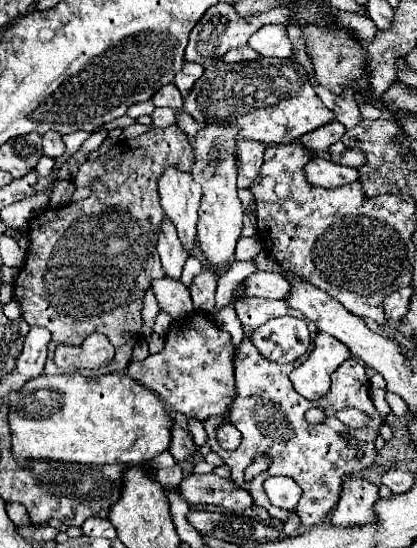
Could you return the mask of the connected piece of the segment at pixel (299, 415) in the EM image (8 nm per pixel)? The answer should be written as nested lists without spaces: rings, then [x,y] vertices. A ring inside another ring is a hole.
[[[241,298],[241,300],[239,300],[239,302],[237,302],[237,304],[235,304],[235,312],[237,312],[237,318],[239,318],[239,320],[241,320],[241,324],[243,324],[243,330],[245,330],[245,336],[247,336],[247,338],[245,338],[245,340],[243,340],[243,344],[241,344],[241,346],[239,346],[239,350],[237,350],[237,354],[235,354],[235,386],[237,386],[237,396],[235,396],[235,404],[231,404],[231,412],[229,412],[229,416],[227,416],[227,418],[229,418],[229,422],[231,422],[231,424],[233,424],[233,426],[235,426],[235,428],[237,428],[237,430],[239,430],[239,432],[241,432],[241,444],[239,444],[239,448],[237,448],[237,450],[225,450],[225,448],[221,448],[221,446],[219,446],[219,442],[217,442],[217,438],[215,438],[215,432],[217,432],[217,428],[219,428],[219,426],[223,426],[223,424],[225,424],[225,420],[221,420],[221,418],[211,418],[211,420],[207,420],[207,424],[205,424],[205,430],[207,430],[207,436],[209,436],[209,440],[207,440],[207,444],[209,444],[209,446],[211,446],[211,450],[213,450],[213,452],[217,452],[217,454],[219,454],[219,456],[221,456],[221,458],[223,458],[223,460],[225,460],[225,464],[227,464],[227,466],[229,466],[229,470],[231,470],[231,476],[233,476],[233,480],[235,480],[235,484],[239,484],[239,486],[241,486],[241,488],[245,488],[245,490],[247,490],[247,492],[251,492],[251,496],[253,496],[253,502],[255,502],[255,504],[257,504],[257,506],[263,506],[263,508],[267,508],[267,512],[269,512],[269,516],[271,516],[271,518],[273,518],[273,520],[279,520],[279,522],[287,522],[287,518],[289,518],[289,510],[283,510],[283,508],[277,508],[277,506],[271,506],[271,502],[269,502],[269,498],[267,498],[267,494],[265,494],[265,490],[263,490],[263,482],[265,482],[265,480],[267,480],[267,478],[269,478],[269,476],[289,476],[289,478],[293,478],[293,480],[295,480],[295,482],[297,482],[297,484],[299,484],[299,486],[301,486],[301,490],[303,490],[303,496],[301,496],[301,500],[299,500],[299,504],[297,504],[297,508],[295,508],[295,512],[297,512],[297,516],[299,516],[299,520],[301,520],[301,524],[303,524],[303,526],[315,526],[315,524],[321,524],[321,522],[323,522],[323,520],[325,520],[325,518],[327,518],[327,516],[329,516],[329,512],[331,512],[331,510],[333,510],[333,508],[335,508],[335,506],[337,506],[337,500],[339,500],[339,492],[341,492],[341,482],[343,482],[343,478],[347,478],[347,476],[353,476],[353,474],[359,474],[359,472],[361,472],[361,470],[363,470],[363,468],[367,468],[367,466],[369,466],[369,464],[371,464],[371,462],[373,462],[373,458],[375,458],[375,454],[377,454],[377,450],[375,450],[375,444],[373,444],[373,442],[375,442],[375,438],[377,438],[377,434],[379,434],[379,426],[381,426],[381,424],[383,424],[383,416],[381,416],[381,414],[379,414],[379,412],[377,412],[377,410],[375,410],[375,406],[373,406],[373,402],[371,402],[371,396],[369,396],[369,380],[367,380],[367,376],[365,376],[365,368],[363,368],[363,364],[361,364],[361,372],[359,372],[359,378],[333,378],[333,384],[331,384],[331,392],[329,392],[329,396],[327,396],[327,398],[323,398],[323,400],[317,400],[317,402],[309,402],[309,400],[303,400],[303,396],[299,396],[299,394],[297,394],[297,392],[295,392],[295,390],[293,390],[293,388],[291,388],[291,382],[289,382],[289,378],[287,378],[287,376],[289,376],[289,372],[291,372],[291,370],[293,370],[293,368],[295,368],[295,366],[293,366],[293,364],[281,364],[281,366],[279,366],[279,364],[267,364],[267,360],[263,360],[263,358],[261,358],[261,356],[259,356],[259,352],[255,352],[255,346],[253,346],[253,344],[251,344],[251,340],[249,340],[249,334],[251,334],[251,332],[253,332],[253,330],[255,330],[255,328],[257,328],[257,326],[261,326],[261,324],[265,324],[265,322],[267,322],[267,320],[271,320],[271,318],[279,318],[279,316],[295,316],[295,318],[303,318],[303,314],[301,314],[301,312],[299,312],[299,310],[293,310],[293,308],[289,308],[289,306],[287,306],[287,304],[285,304],[285,300],[281,300],[281,302],[279,302],[279,300],[263,300],[263,298]],[[309,408],[323,408],[323,410],[325,410],[325,416],[327,416],[327,418],[325,418],[325,420],[323,420],[323,422],[321,422],[321,424],[309,424],[309,422],[307,422],[307,420],[305,420],[305,412],[307,412],[307,410],[309,410]],[[341,408],[357,408],[357,410],[363,410],[363,412],[365,412],[365,414],[367,414],[367,416],[369,416],[369,418],[371,418],[371,422],[369,422],[369,424],[367,424],[367,426],[363,426],[363,428],[347,428],[347,426],[345,426],[345,424],[341,424],[341,422],[337,422],[337,420],[333,420],[333,418],[331,418],[331,416],[333,416],[333,414],[335,414],[335,412],[337,412],[337,410],[341,410]],[[341,430],[343,430],[343,432],[351,432],[351,434],[353,434],[353,436],[355,436],[355,438],[357,438],[357,442],[359,442],[359,446],[361,446],[361,450],[363,450],[363,456],[361,456],[361,458],[357,458],[357,456],[355,456],[355,450],[353,450],[353,448],[349,448],[349,446],[347,446],[347,442],[345,442],[345,440],[343,440],[343,438],[341,438],[341,436],[339,436],[339,434],[337,434],[337,432],[341,432]],[[257,456],[267,456],[267,458],[269,458],[269,460],[271,460],[271,464],[269,464],[269,468],[267,468],[267,470],[265,470],[265,472],[263,472],[263,474],[259,474],[259,476],[257,476],[257,478],[255,478],[255,480],[251,480],[251,482],[245,482],[245,480],[243,480],[243,474],[245,474],[245,468],[247,468],[247,466],[249,466],[249,464],[251,464],[251,462],[253,462],[253,460],[255,460],[255,458],[257,458]]]

